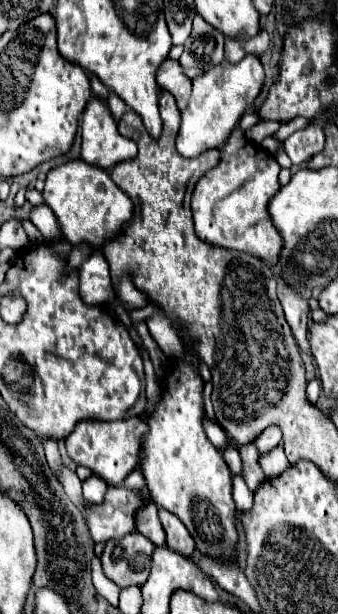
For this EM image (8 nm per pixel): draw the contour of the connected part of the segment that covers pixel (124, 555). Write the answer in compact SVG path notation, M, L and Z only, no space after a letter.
M140 532L124 536L124 540L110 540L104 548L104 574L118 586L142 586L152 564L154 544Z

